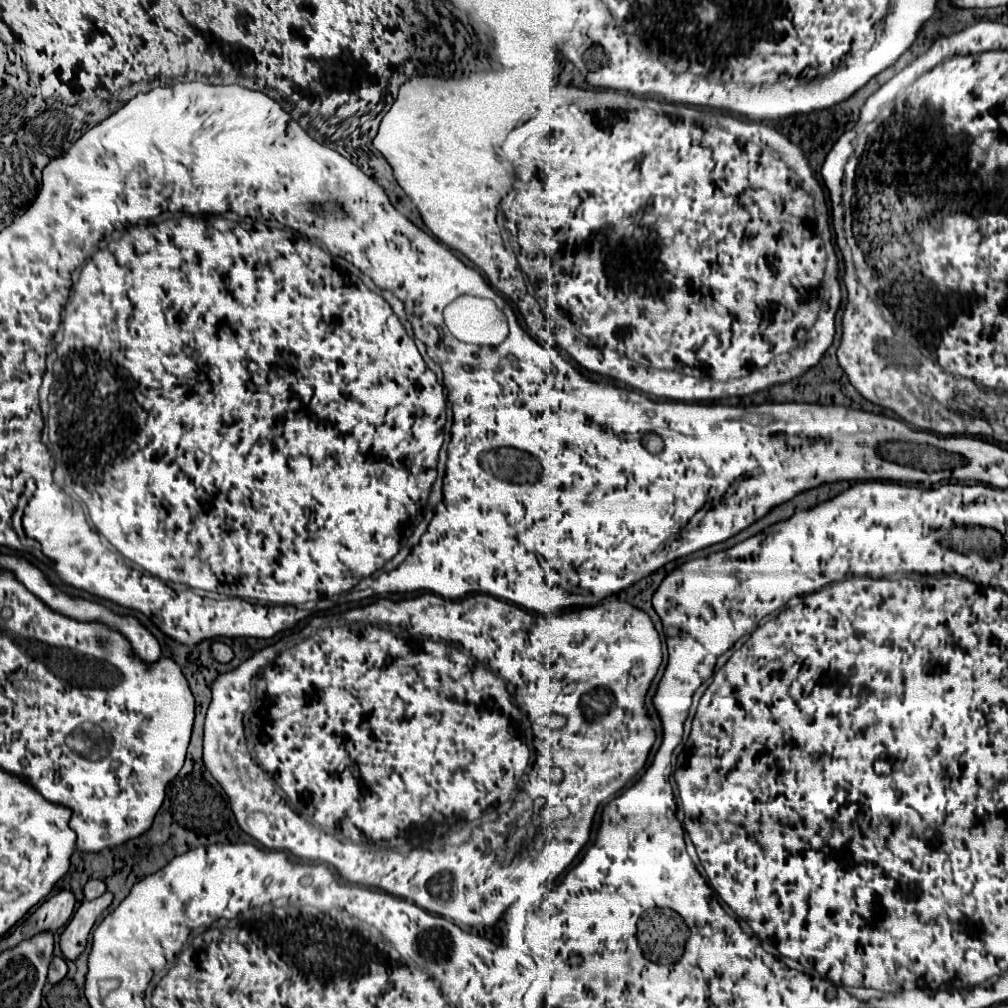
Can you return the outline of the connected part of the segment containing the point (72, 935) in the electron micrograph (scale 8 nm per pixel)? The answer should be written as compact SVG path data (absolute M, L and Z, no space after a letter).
M105 892L103 896L99 896L95 900L85 900L79 906L79 910L73 914L71 922L67 924L67 928L63 930L61 940L59 940L61 952L67 960L77 960L77 956L85 950L87 936L89 936L93 924L103 914L103 910L107 910L111 906L111 900L113 900L113 894Z

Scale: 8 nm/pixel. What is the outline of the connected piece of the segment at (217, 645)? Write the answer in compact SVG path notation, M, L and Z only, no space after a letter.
M213 642L211 648L213 648L213 656L215 656L217 662L227 664L227 662L233 660L233 650L231 650L227 644L223 644L223 642Z

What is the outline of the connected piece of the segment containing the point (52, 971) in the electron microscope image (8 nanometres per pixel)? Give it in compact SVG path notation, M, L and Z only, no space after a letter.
M59 956L53 958L53 962L49 966L49 982L57 984L57 982L61 982L65 978L65 974L67 974L67 962L63 958L59 958Z

